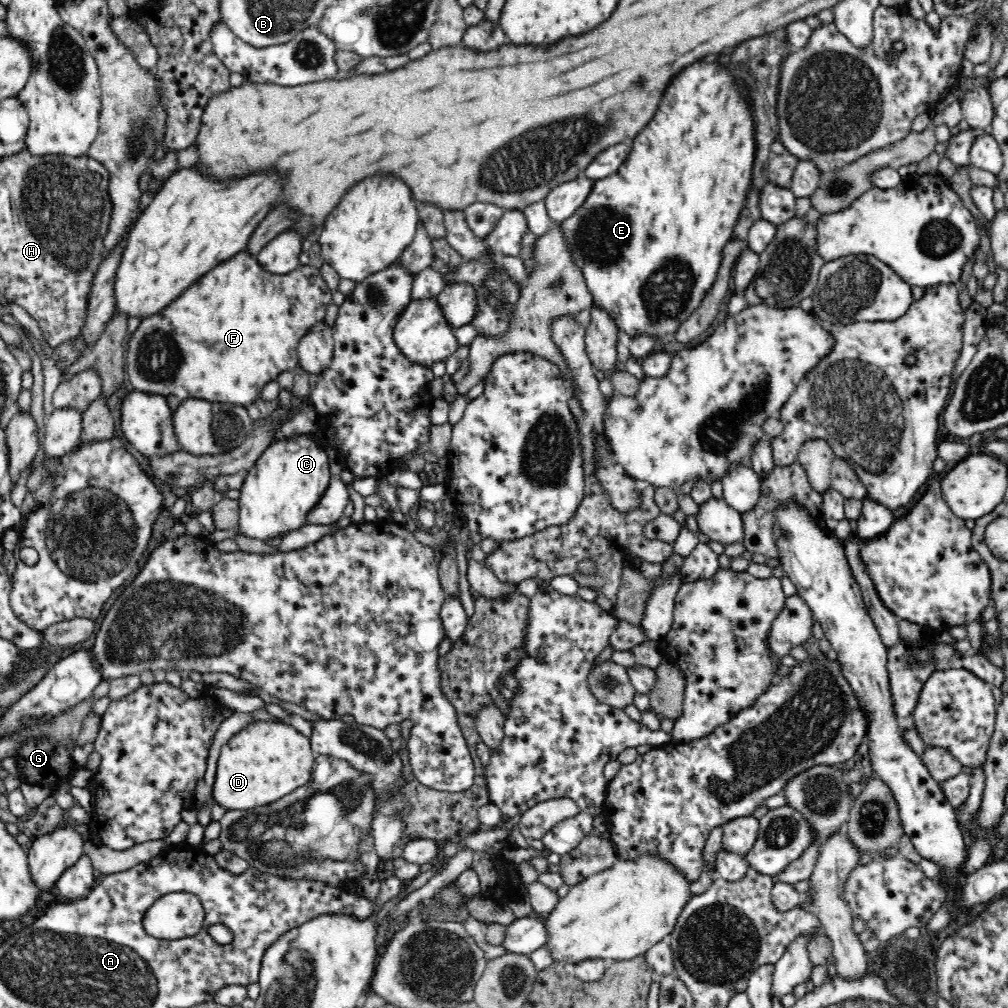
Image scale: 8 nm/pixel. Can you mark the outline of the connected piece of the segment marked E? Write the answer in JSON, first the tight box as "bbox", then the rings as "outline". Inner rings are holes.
{"bbox":[562,59,756,341],"outline":[[[718,59],[711,62],[694,62],[686,66],[682,72],[678,72],[674,80],[670,80],[666,94],[662,96],[658,108],[654,110],[652,120],[632,140],[634,142],[631,142],[631,149],[626,160],[614,174],[595,181],[592,193],[588,195],[582,208],[578,208],[574,215],[562,222],[562,229],[572,249],[572,257],[578,263],[578,267],[582,268],[580,271],[586,277],[594,303],[604,307],[612,315],[626,338],[634,333],[648,331],[660,341],[662,336],[673,334],[678,324],[689,315],[688,312],[697,307],[696,304],[702,300],[704,293],[716,278],[722,247],[734,238],[733,230],[745,206],[747,192],[751,186],[750,178],[753,173],[754,160],[756,160],[756,125],[754,125],[754,109],[750,104],[750,88],[740,80],[740,77],[736,77],[736,71],[732,71],[728,65],[724,65]]]}

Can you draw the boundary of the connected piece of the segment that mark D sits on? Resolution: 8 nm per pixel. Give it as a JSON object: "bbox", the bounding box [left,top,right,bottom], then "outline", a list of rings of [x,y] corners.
{"bbox":[213,719,315,809],"outline":[[[280,719],[253,720],[221,746],[213,786],[215,803],[228,809],[264,806],[310,782],[315,754],[311,742],[290,723]]]}

